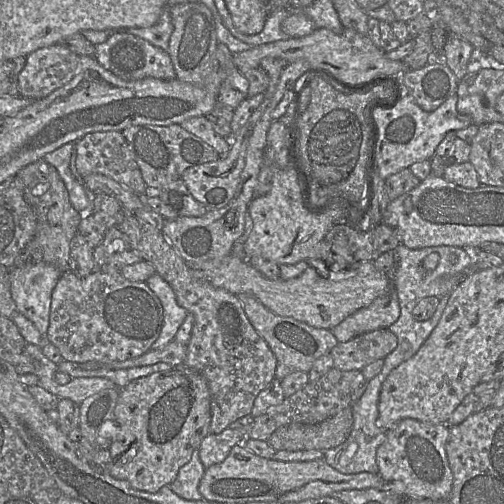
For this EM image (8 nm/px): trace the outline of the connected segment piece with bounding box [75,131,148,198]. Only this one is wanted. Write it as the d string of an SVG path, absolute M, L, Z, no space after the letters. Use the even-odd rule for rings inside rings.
M100 131L87 134L75 143L75 152L76 168L81 178L90 174L103 174L140 197L148 196L148 187L121 131Z

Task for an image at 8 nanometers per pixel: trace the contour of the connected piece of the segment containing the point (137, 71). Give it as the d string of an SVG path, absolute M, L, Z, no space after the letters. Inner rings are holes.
M124 31L113 33L104 43L95 46L95 60L114 75L134 81L148 77L171 80L176 78L175 70L168 51L164 51L145 39Z

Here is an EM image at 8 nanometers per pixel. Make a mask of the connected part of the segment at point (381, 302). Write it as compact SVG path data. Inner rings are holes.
M394 254L394 266L389 272L386 273L386 275L390 280L389 292L377 297L369 305L360 308L359 310L349 315L348 317L346 317L342 322L340 322L338 325L336 325L331 329L331 332L337 339L338 343L347 342L348 340L366 332L370 332L370 331L374 331L382 328L388 328L390 325L392 325L397 321L397 319L400 316L400 306L399 306L398 296L395 291L395 254Z

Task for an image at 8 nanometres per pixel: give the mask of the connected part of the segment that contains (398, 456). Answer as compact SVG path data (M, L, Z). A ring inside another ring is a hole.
M402 419L386 430L386 439L377 449L379 476L384 482L403 482L406 499L449 500L453 486L453 473L446 453L449 432L447 424Z

